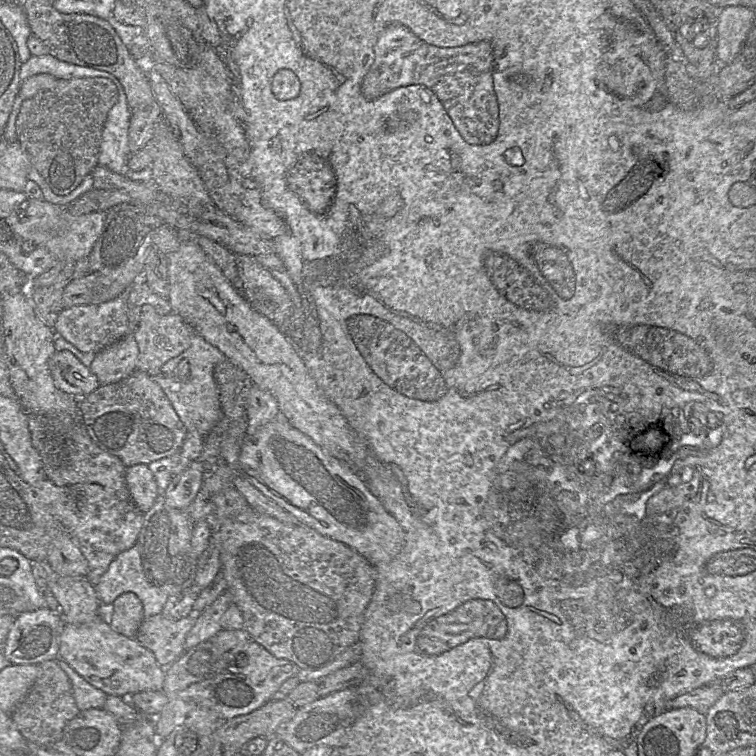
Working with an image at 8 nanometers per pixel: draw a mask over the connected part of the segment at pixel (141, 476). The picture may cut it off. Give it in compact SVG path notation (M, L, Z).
M138 464L127 467L126 483L138 509L146 513L159 496L155 477L148 465Z

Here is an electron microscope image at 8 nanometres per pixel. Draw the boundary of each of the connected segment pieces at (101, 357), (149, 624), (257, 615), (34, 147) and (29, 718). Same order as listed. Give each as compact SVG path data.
M129 332L119 341L97 353L89 368L97 376L100 386L116 383L136 371L138 355L139 347L136 338L132 332Z
M160 613L145 618L141 623L135 638L141 645L150 650L154 654L159 665L166 669L177 661L185 652L185 640L187 634L193 628L195 621L195 614L191 614L179 620L169 620Z
M252 508L236 517L218 518L214 515L211 518L211 529L213 538L220 550L221 570L227 583L226 591L230 593L233 604L242 613L243 629L250 634L255 642L263 646L273 656L293 662L300 669L316 670L331 663L342 652L360 640L363 615L372 598L376 580L375 568L362 555L341 542L323 536L305 524L288 525Z
M103 77L59 78L49 89L23 101L16 120L18 142L29 155L31 164L43 176L51 190L67 195L99 164L98 156L107 115L118 99L116 85Z
M54 659L39 664L37 679L12 712L11 719L29 744L45 745L61 741L64 727L79 712L69 677L59 666L58 659Z

